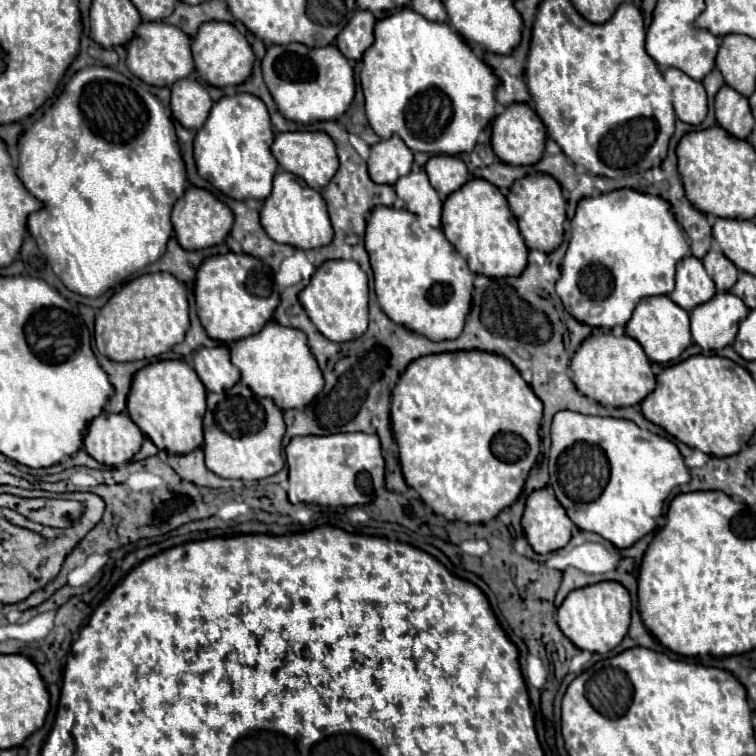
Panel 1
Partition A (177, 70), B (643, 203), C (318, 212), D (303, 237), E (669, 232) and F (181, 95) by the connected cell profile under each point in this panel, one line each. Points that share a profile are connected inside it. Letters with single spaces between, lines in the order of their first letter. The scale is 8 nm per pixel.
A
B E
C D
F

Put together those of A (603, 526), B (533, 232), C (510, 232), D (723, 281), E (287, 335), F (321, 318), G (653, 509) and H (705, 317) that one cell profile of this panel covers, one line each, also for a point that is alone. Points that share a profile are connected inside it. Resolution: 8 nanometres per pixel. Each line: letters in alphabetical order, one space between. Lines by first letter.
A G
B
C
D
E
F
H

